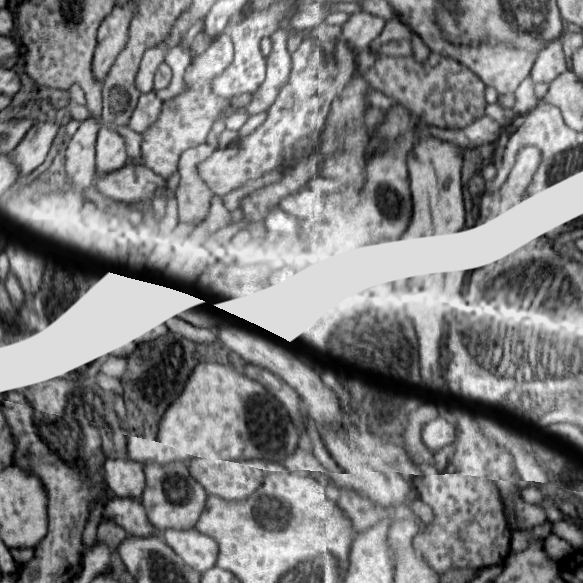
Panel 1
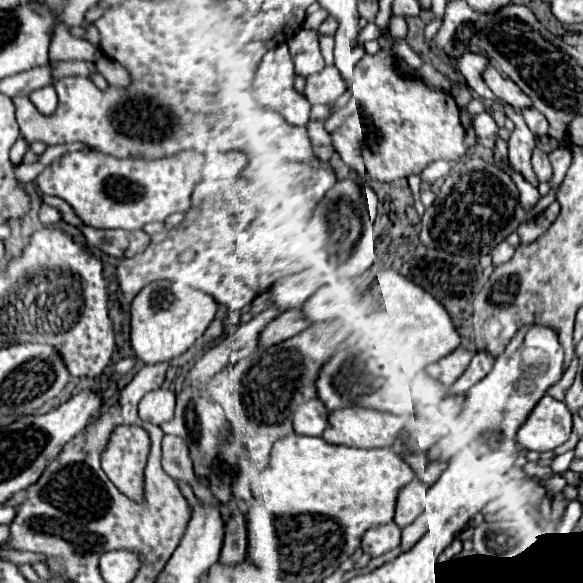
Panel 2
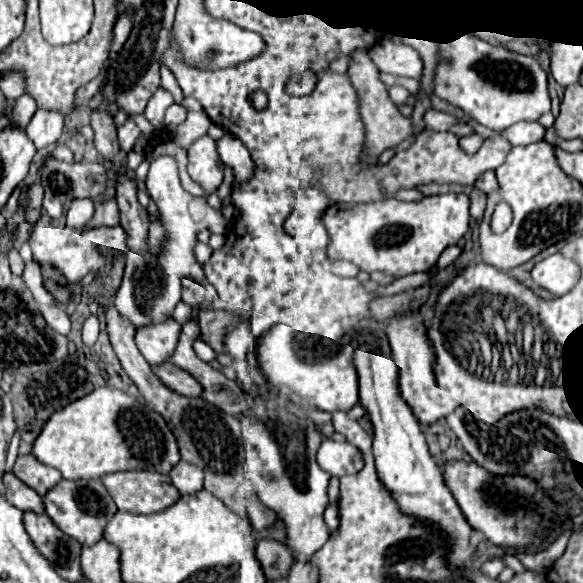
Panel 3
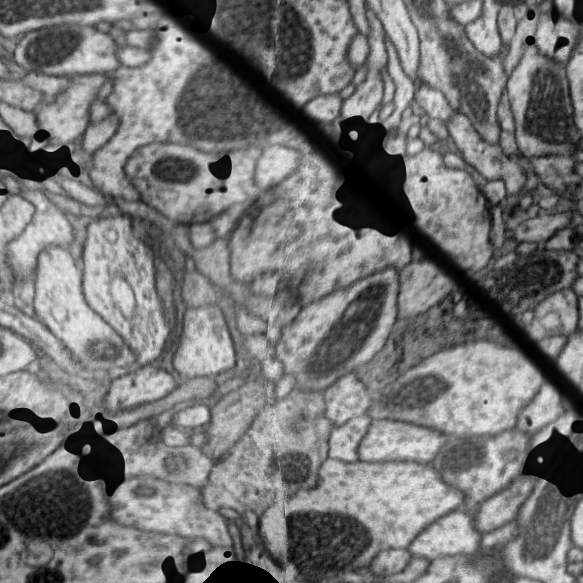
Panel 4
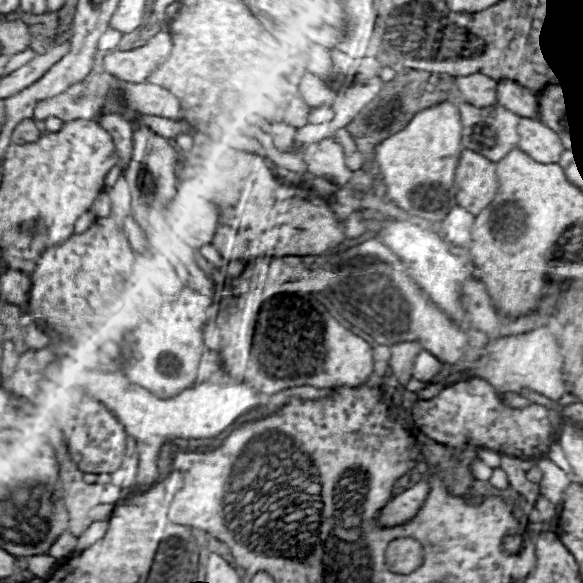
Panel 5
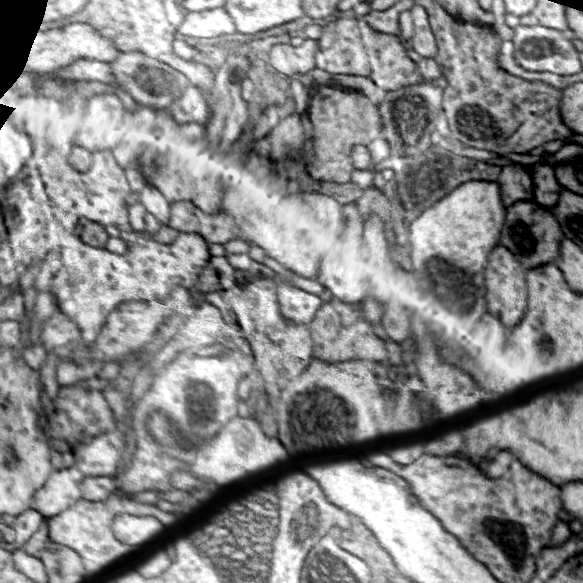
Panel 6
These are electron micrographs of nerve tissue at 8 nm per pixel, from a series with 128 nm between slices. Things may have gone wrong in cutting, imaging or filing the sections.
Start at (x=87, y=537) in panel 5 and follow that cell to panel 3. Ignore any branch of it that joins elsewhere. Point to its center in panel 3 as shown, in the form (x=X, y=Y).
(x=580, y=166)

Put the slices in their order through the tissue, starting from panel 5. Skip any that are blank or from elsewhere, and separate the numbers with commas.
5, 1, 6, 3, 2, 4

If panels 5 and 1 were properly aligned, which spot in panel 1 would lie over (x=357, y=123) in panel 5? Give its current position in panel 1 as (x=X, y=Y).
(x=179, y=354)

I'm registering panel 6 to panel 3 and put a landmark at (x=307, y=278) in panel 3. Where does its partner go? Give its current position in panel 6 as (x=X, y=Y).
(x=264, y=355)

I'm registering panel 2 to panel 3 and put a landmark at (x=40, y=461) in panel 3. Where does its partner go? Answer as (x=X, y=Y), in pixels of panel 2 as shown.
(x=438, y=358)

